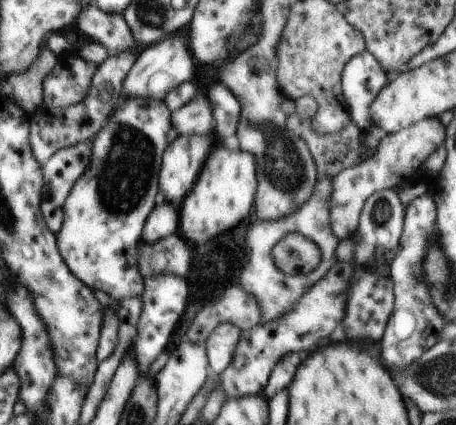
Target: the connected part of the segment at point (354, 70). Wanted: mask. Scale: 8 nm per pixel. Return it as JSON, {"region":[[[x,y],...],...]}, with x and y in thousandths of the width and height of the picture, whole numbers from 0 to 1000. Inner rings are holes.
{"region":[[[807,120],[776,129],[750,167],[748,209],[763,247],[770,282],[794,306],[807,308],[818,294],[811,247],[851,193],[849,169]]]}

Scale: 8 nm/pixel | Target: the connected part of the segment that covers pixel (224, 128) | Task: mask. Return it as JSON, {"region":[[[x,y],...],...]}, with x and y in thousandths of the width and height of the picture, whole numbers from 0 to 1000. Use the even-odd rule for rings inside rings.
{"region":[[[487,193],[461,207],[456,231],[469,254],[469,282],[474,282],[474,311],[478,325],[504,325],[520,315],[520,292],[529,254],[522,233],[504,216]]]}

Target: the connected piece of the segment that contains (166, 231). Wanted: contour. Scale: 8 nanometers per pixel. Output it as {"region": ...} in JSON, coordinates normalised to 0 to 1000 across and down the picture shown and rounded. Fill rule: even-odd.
{"region":[[[355,475],[325,506],[309,560],[331,576],[351,560],[390,546],[390,536],[393,508],[386,489],[373,475]]]}

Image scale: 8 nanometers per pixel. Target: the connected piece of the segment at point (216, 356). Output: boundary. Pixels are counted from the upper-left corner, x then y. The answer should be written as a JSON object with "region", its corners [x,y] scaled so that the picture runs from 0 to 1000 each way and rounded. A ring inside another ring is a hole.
{"region":[[[502,760],[474,769],[465,786],[458,786],[450,816],[463,875],[482,882],[500,866],[526,793],[529,776]]]}

